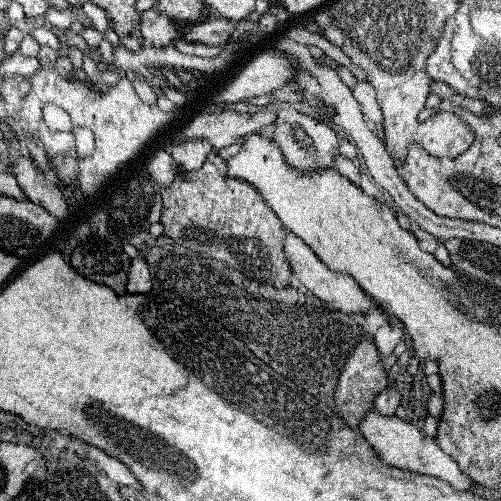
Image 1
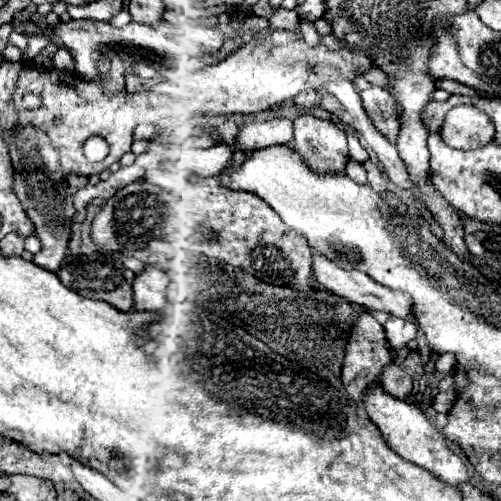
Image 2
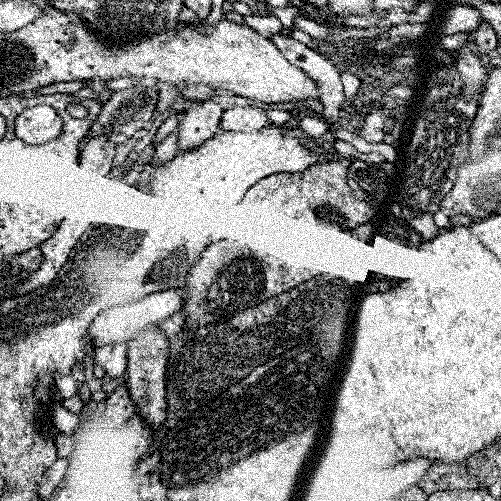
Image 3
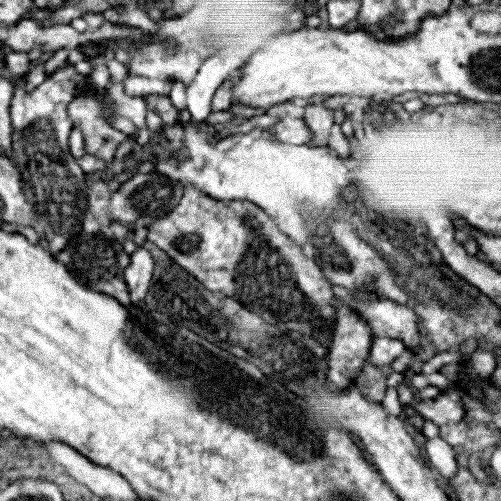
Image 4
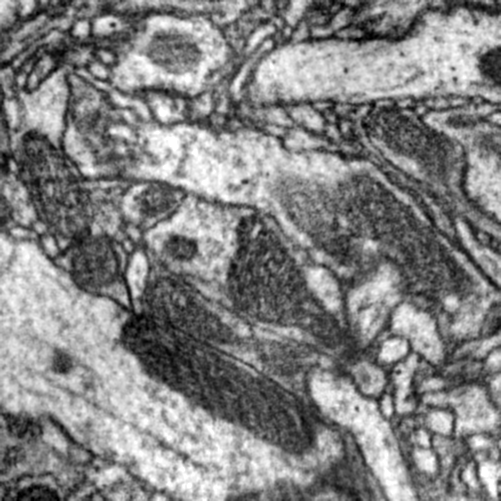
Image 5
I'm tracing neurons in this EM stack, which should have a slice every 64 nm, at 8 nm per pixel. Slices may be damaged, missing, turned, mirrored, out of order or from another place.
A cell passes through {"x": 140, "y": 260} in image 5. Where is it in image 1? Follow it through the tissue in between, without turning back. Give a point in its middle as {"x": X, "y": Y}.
{"x": 139, "y": 282}

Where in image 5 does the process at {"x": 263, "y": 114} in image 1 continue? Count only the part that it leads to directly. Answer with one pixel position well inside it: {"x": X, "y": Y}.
{"x": 299, "y": 138}

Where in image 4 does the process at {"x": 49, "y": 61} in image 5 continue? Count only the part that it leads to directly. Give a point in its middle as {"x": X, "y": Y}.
{"x": 57, "y": 61}

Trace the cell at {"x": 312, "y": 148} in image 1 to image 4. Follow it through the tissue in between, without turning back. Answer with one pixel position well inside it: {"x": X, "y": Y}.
{"x": 321, "y": 119}

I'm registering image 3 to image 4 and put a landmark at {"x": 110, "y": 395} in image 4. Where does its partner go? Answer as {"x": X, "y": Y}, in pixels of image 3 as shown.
{"x": 372, "y": 394}

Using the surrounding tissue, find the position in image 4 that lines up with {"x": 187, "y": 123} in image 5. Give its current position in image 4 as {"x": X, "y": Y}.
{"x": 187, "y": 117}

